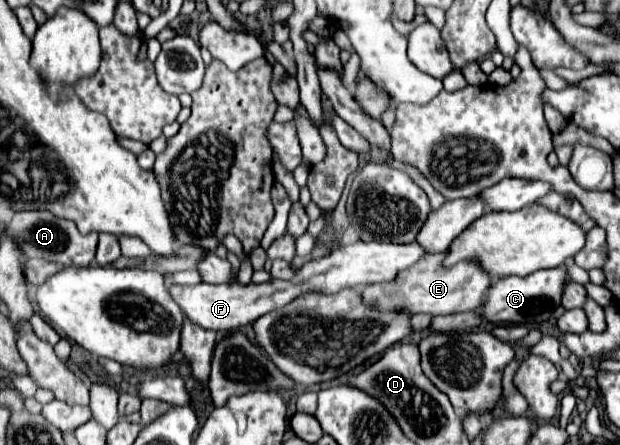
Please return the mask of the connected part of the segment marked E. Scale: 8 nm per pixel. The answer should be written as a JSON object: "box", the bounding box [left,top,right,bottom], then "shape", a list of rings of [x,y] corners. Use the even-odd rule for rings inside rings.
{"box":[362,253,492,315],"shape":[[[436,253],[422,257],[410,269],[398,273],[396,281],[366,285],[362,291],[364,301],[376,301],[382,309],[408,309],[412,313],[432,313],[432,315],[450,315],[460,311],[476,311],[484,305],[488,285],[492,285],[492,277],[484,273],[484,267],[478,261],[458,261],[452,267],[444,267],[442,261],[448,253]]]}

